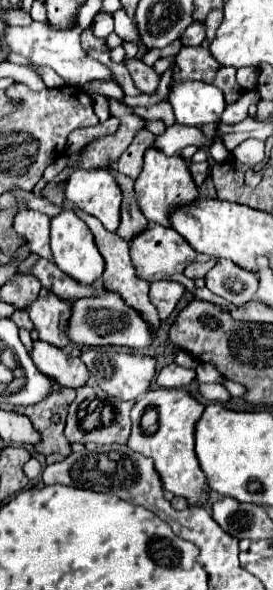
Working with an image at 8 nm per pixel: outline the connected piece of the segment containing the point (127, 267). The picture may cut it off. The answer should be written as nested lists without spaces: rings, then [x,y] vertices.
[[[73,207],[73,213],[89,225],[89,229],[91,229],[91,233],[93,233],[93,237],[95,237],[95,245],[97,245],[99,253],[101,253],[103,259],[105,259],[105,273],[103,273],[103,283],[105,283],[105,287],[111,289],[111,291],[117,291],[131,307],[135,307],[135,309],[143,315],[145,321],[151,323],[153,329],[157,329],[157,327],[159,327],[159,315],[157,315],[157,309],[153,307],[153,303],[149,301],[149,283],[147,283],[147,281],[141,281],[141,279],[135,275],[135,267],[133,267],[133,263],[131,263],[131,259],[129,259],[129,245],[127,245],[127,241],[125,241],[125,239],[119,239],[117,233],[107,231],[97,217],[83,215],[83,211],[77,211],[77,207]]]

